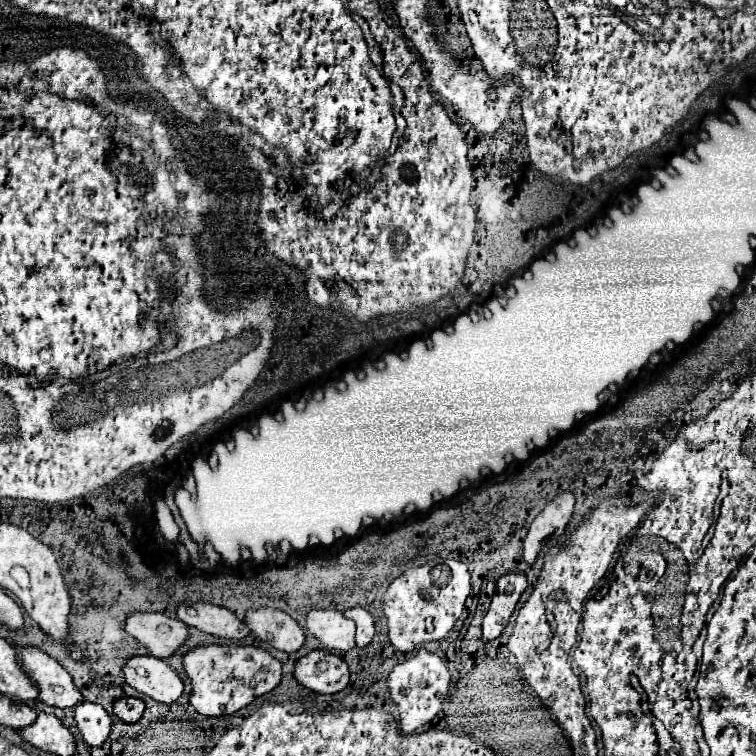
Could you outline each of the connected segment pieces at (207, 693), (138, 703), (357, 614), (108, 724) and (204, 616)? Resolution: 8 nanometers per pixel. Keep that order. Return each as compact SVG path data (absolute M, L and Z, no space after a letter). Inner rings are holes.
M198 646L184 656L184 668L194 686L190 704L202 716L228 716L238 712L258 696L264 696L270 690L274 690L280 684L282 676L282 664L276 658L272 658L266 650L256 646Z
M120 698L114 702L114 712L120 720L134 724L144 714L144 702L140 698Z
M350 608L350 610L344 612L344 616L356 622L356 644L360 648L368 646L374 638L374 618L372 618L372 614L364 608Z
M78 704L74 720L84 742L88 742L90 746L102 746L112 732L112 718L100 704Z
M196 602L192 606L180 604L178 608L178 618L186 626L194 626L206 634L220 636L220 638L230 638L230 640L244 640L252 632L248 626L238 620L230 610L222 606L214 606L208 602Z

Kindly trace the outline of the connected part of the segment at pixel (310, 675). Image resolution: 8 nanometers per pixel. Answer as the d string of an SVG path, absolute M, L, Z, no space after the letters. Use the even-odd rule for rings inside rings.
M312 650L308 656L300 658L294 668L296 680L318 694L342 692L350 682L350 672L346 662L324 650Z

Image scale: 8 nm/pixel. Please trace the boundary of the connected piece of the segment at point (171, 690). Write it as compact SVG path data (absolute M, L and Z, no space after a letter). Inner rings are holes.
M154 656L130 658L122 672L134 690L162 704L176 702L184 692L180 676L164 660Z

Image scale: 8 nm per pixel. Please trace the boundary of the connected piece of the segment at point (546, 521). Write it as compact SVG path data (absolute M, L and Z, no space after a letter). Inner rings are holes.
M570 492L558 494L552 502L548 502L548 506L536 516L536 520L532 522L528 536L524 538L524 548L522 548L522 560L532 566L538 558L538 552L542 550L542 544L546 538L550 536L560 536L564 534L570 518L572 518L572 510L574 510L574 496Z

